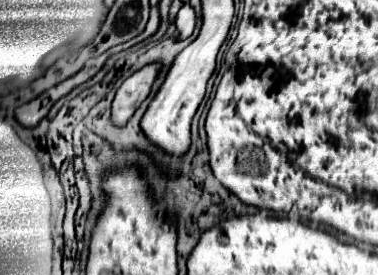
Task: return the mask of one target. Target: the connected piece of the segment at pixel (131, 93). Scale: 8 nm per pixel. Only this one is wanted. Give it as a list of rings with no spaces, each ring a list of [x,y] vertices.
[[[150,63],[136,73],[132,73],[122,87],[118,89],[114,101],[112,101],[112,123],[114,125],[126,125],[128,119],[134,115],[134,111],[142,105],[142,101],[150,95],[150,89],[160,73],[162,65]]]

